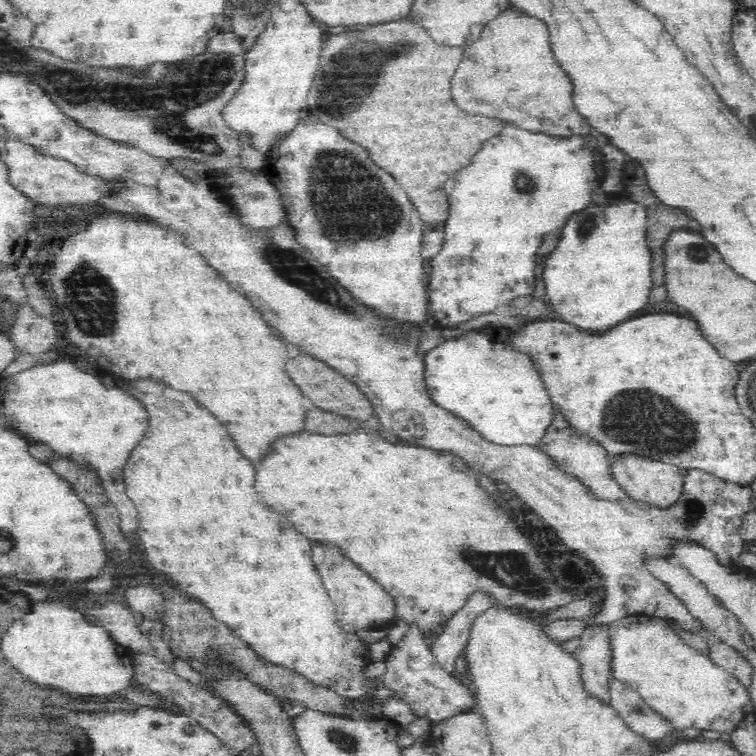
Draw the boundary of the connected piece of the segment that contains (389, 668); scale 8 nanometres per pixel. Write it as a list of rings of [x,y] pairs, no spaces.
[[[410,624],[403,639],[391,647],[387,654],[386,672],[383,674],[384,686],[396,691],[397,698],[408,704],[416,715],[432,722],[442,722],[451,716],[475,711],[476,696],[466,684],[462,684],[452,673],[437,665],[431,651],[430,639],[420,628]]]

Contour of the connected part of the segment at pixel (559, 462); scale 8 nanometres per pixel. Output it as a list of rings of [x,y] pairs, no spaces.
[[[554,407],[553,419],[538,446],[540,446],[542,452],[553,460],[558,470],[574,475],[578,482],[585,486],[587,491],[598,500],[618,502],[618,500],[634,499],[630,498],[630,495],[624,492],[618,481],[614,479],[612,456],[602,446],[602,443],[594,437],[590,437],[588,433],[572,427],[572,424],[570,424],[570,421],[566,421],[566,417],[560,409]]]

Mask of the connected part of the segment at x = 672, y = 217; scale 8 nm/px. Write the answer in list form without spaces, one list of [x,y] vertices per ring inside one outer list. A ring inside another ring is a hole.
[[[636,164],[636,170],[628,170],[626,174],[632,176],[634,186],[630,188],[628,182],[624,178],[625,188],[632,193],[632,198],[645,207],[646,211],[646,242],[648,242],[649,255],[652,256],[652,282],[654,286],[662,286],[662,254],[663,244],[666,242],[667,236],[674,232],[674,228],[694,228],[694,220],[686,220],[686,216],[682,216],[682,210],[674,210],[674,208],[658,208],[664,206],[658,204],[658,200],[654,200],[654,194],[650,192],[650,188],[646,188],[646,178],[642,168]]]

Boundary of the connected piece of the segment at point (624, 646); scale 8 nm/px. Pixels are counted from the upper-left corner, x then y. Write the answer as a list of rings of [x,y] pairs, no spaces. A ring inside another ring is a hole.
[[[630,615],[610,624],[608,633],[612,676],[640,694],[644,704],[662,716],[674,732],[700,728],[731,735],[754,709],[748,688],[710,658],[686,646],[668,620]]]

